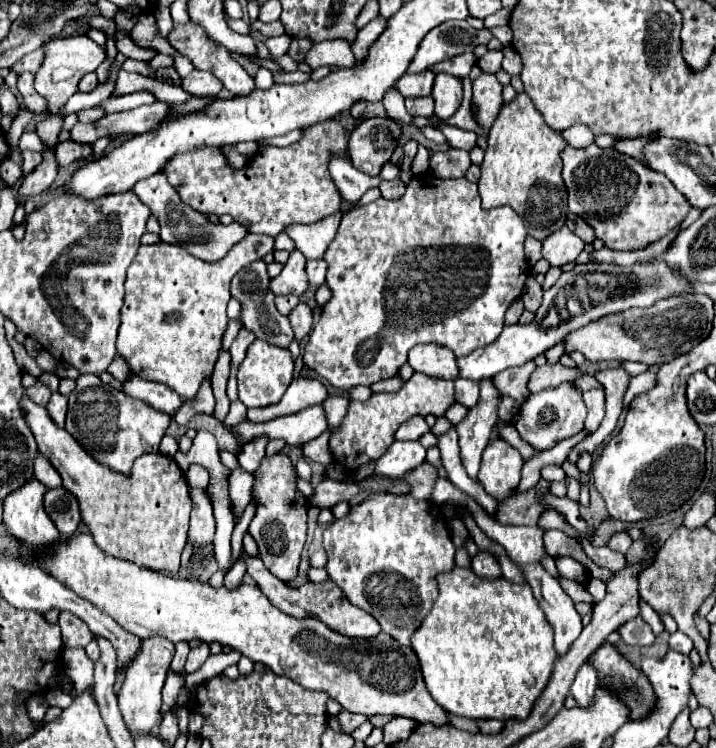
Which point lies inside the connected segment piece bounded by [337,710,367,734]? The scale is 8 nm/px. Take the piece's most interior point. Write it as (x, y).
(349, 721)

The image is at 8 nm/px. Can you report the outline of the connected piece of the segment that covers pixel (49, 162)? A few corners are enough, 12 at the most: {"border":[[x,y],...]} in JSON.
{"border":[[45,160],[19,186],[19,204],[45,192],[55,176],[57,162]]}

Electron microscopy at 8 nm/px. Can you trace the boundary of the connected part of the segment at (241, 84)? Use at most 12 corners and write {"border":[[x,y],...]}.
{"border":[[193,22],[173,26],[167,40],[213,72],[231,94],[245,96],[255,80],[221,44],[209,44]]}

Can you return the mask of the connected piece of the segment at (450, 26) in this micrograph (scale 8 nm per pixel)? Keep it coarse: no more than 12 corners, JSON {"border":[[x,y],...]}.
{"border":[[465,20],[429,30],[407,74],[419,74],[447,58],[487,44],[489,30]]}

